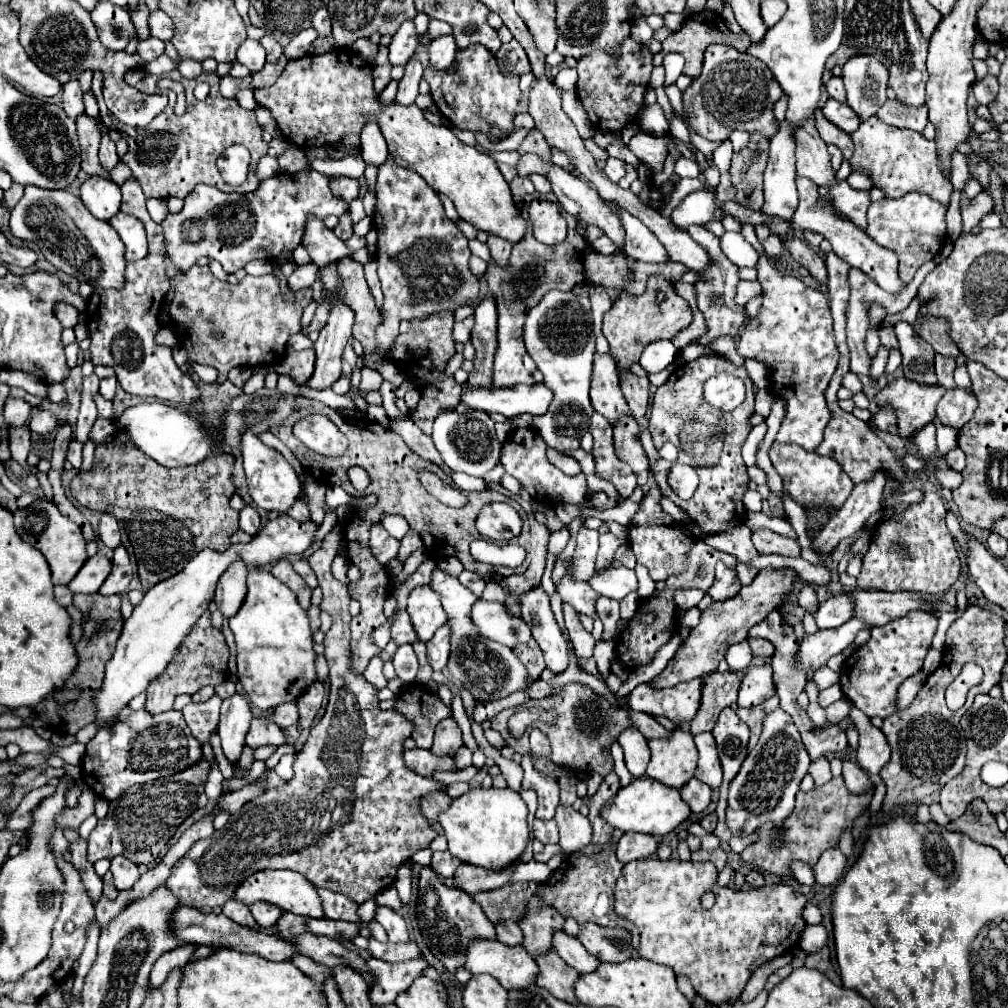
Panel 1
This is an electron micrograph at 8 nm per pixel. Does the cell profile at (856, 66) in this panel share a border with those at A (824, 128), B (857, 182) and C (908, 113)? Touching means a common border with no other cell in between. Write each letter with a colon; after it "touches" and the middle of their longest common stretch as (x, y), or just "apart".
A: apart
B: apart
C: touches (880, 106)

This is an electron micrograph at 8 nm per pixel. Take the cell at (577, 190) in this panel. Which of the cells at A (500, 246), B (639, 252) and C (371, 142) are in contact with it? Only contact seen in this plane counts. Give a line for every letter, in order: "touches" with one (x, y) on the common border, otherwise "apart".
A: apart
B: touches (621, 224)
C: apart

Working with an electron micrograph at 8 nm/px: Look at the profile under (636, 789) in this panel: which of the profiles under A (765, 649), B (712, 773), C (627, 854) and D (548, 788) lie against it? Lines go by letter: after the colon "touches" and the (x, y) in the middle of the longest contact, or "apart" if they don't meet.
A: apart
B: apart
C: touches (640, 832)
D: apart

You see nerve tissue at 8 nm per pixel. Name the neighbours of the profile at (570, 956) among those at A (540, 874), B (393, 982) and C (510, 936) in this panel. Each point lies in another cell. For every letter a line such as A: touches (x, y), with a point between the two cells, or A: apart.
A: apart
B: apart
C: apart

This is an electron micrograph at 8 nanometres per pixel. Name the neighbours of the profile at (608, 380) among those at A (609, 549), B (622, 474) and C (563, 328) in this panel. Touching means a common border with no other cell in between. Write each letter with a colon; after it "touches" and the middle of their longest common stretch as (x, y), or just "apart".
A: apart
B: touches (603, 416)
C: touches (589, 384)

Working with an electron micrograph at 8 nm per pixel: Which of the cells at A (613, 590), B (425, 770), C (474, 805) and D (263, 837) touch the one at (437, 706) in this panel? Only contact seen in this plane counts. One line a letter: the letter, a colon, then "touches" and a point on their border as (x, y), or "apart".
A: apart
B: touches (422, 748)
C: apart
D: touches (404, 719)

